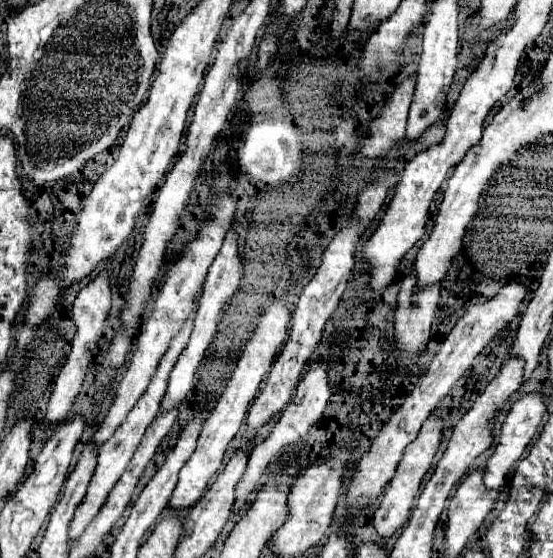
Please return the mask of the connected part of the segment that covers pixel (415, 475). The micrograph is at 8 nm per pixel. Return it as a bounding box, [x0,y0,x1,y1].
[373,418,443,540]

